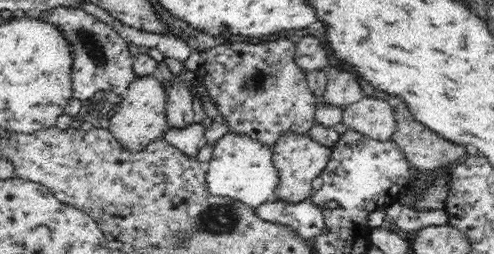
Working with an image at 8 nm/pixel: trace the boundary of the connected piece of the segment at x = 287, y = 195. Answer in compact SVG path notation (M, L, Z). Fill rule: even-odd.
M286 132L272 145L272 160L278 168L278 187L274 189L274 199L298 204L313 195L313 181L328 165L331 148L316 142L308 133L306 136Z

